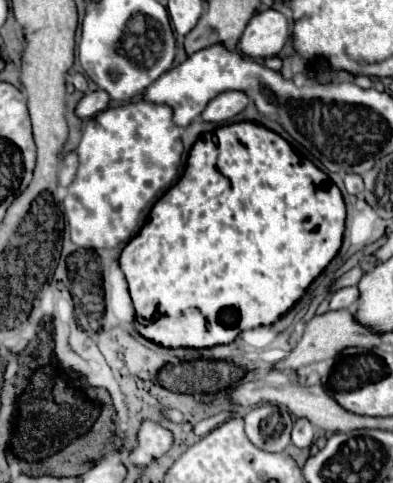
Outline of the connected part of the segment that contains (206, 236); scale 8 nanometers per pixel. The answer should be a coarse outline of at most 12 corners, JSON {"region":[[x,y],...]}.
{"region":[[256,122],[202,134],[124,246],[140,334],[274,324],[338,186]]}

